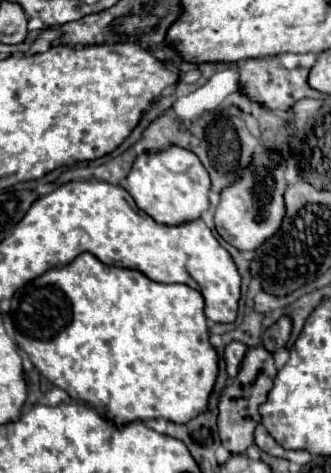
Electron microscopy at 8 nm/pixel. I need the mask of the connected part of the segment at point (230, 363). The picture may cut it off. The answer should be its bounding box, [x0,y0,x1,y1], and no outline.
[225,342,247,376]

